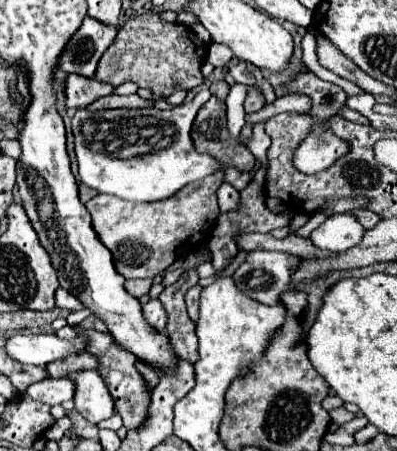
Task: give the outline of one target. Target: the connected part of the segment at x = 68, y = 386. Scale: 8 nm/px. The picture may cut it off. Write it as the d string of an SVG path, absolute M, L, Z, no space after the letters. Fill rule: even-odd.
M43 379L33 383L27 389L27 395L47 405L59 405L73 397L73 383L69 379Z

